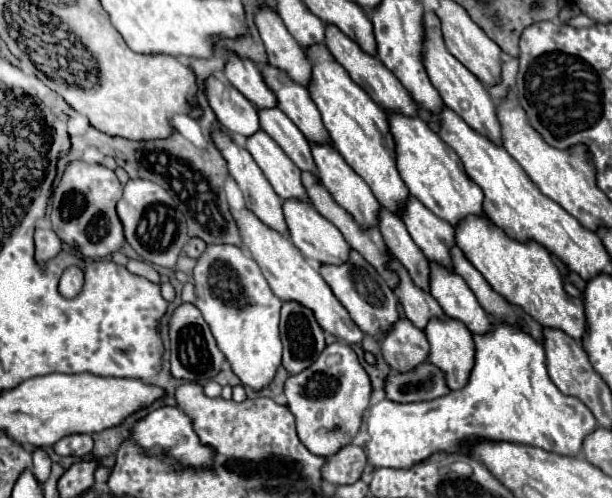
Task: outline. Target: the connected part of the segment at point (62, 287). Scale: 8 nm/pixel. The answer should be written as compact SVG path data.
M71 266L63 272L61 276L61 282L59 282L59 292L65 296L65 298L73 298L81 292L83 288L83 272L81 268L77 266Z

